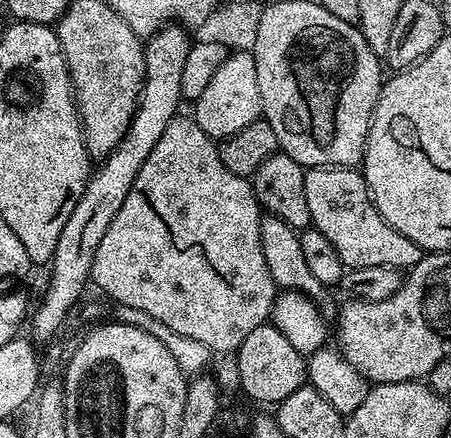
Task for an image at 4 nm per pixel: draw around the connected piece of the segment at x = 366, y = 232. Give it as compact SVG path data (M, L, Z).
M312 167L304 174L306 204L310 207L311 228L322 231L338 251L345 270L358 267L394 267L407 271L426 256L418 243L390 227L372 202L363 172L356 167Z

